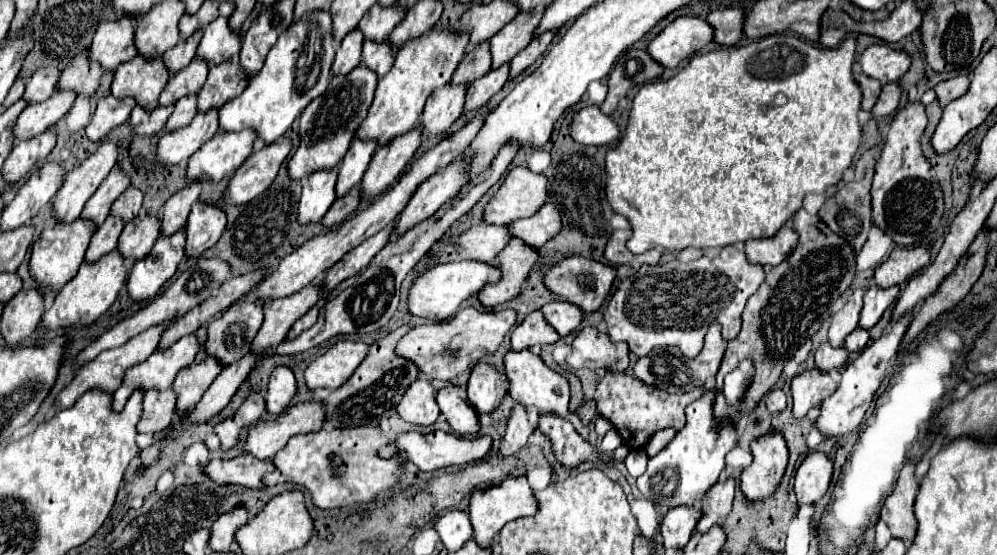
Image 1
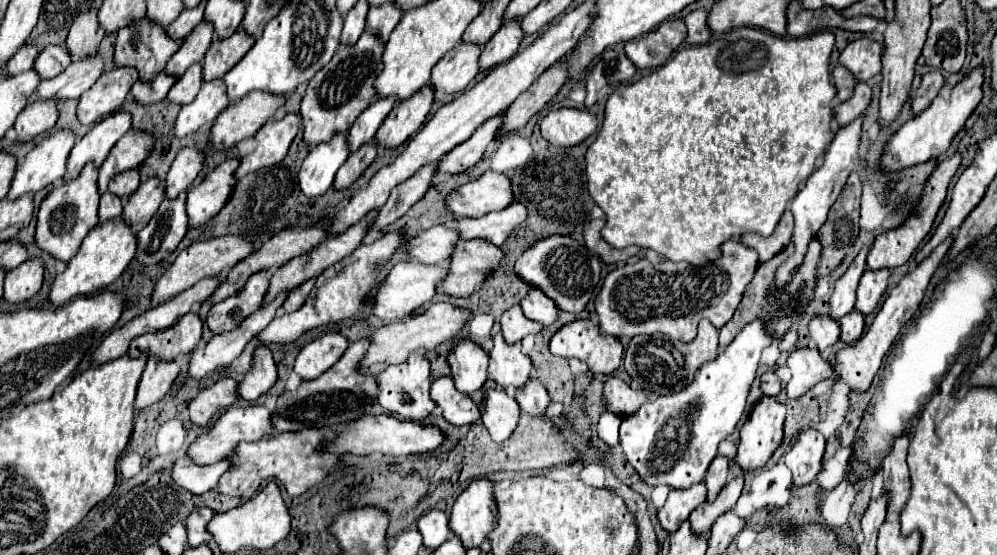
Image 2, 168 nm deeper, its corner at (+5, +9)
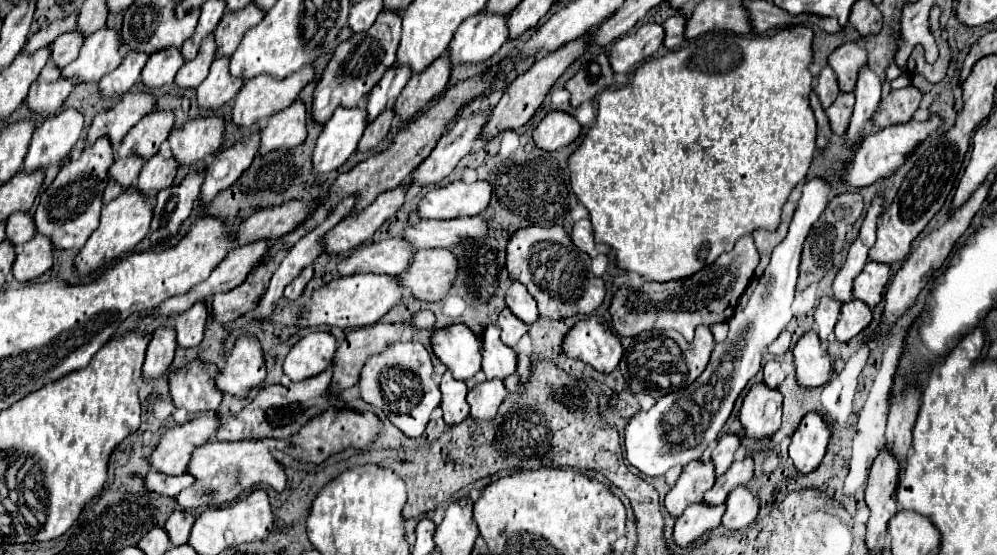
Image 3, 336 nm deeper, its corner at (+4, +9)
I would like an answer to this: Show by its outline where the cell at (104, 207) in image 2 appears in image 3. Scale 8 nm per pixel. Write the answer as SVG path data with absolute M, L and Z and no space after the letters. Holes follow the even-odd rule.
M112 179L108 181L108 187L106 187L106 191L104 191L104 205L108 205L110 201L114 201L116 197L120 197L122 195L122 185L120 183L114 183Z

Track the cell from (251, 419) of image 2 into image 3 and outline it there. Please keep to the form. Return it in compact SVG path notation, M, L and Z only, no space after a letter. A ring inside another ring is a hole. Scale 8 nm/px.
M198 417L168 429L150 455L152 467L168 475L186 473L194 449L206 445L222 423L222 417Z

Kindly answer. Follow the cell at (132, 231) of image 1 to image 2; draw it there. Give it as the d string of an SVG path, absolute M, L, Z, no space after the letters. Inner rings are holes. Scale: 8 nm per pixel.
M147 179L137 187L133 195L129 195L123 207L123 219L131 223L135 229L139 229L153 217L163 199L165 199L165 185L161 183L161 179Z

